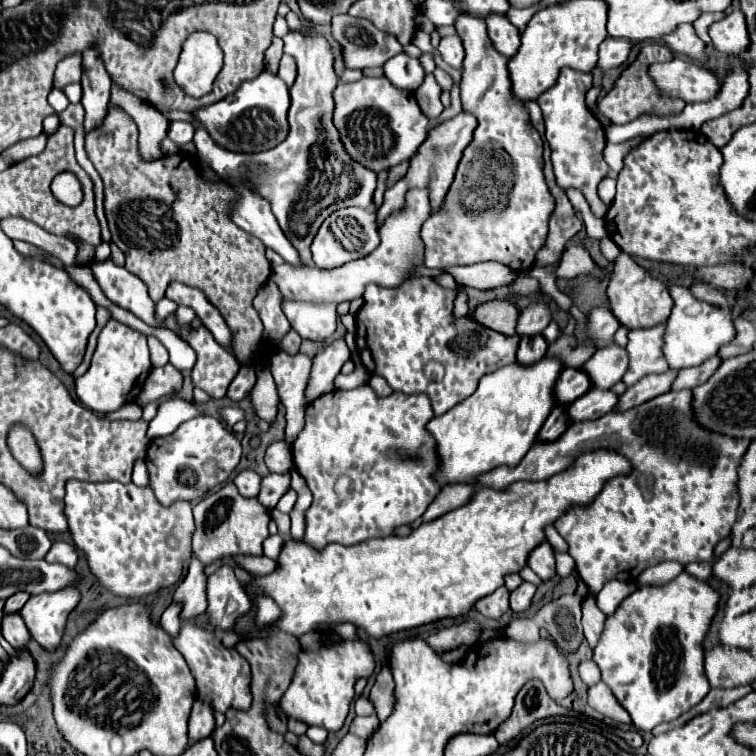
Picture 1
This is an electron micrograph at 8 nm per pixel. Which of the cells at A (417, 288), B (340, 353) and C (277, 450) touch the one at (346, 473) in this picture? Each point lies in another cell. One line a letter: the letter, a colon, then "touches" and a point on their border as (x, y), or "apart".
A: touches (416, 393)
B: touches (321, 395)
C: touches (291, 455)

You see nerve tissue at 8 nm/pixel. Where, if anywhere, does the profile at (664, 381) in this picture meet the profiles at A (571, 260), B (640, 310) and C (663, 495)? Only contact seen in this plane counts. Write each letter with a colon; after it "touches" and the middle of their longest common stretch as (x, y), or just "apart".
A: apart
B: apart
C: touches (645, 401)

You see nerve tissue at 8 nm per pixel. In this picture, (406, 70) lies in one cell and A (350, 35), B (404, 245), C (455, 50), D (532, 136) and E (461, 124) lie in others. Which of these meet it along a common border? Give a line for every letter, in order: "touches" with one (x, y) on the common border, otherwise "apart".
A: touches (392, 57)
B: apart
C: apart
D: apart
E: apart

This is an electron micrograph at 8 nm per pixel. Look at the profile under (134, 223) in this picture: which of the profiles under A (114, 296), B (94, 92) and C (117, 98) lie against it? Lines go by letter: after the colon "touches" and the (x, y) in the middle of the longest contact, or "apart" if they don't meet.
A: touches (142, 282)
B: touches (101, 120)
C: touches (137, 134)

